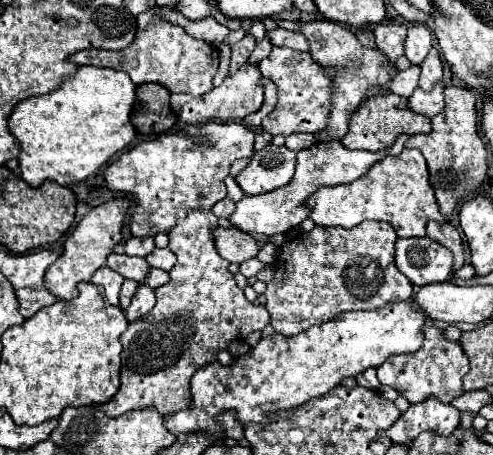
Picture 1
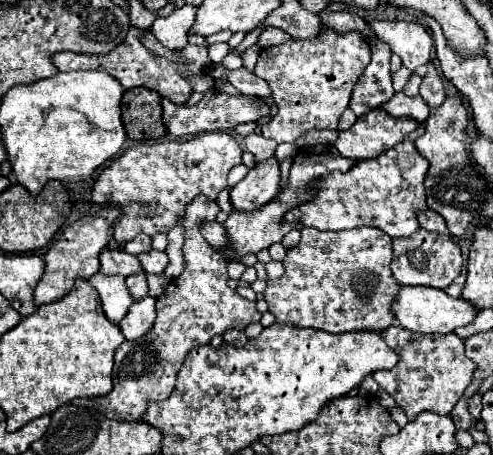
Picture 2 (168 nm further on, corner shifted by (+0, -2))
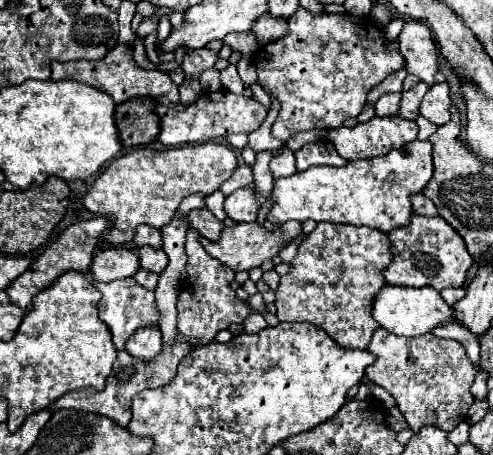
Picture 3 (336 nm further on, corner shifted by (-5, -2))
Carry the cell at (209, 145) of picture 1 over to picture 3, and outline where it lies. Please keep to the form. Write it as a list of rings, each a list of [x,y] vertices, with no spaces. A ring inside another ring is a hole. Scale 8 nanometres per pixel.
[[[206,142],[188,144],[180,148],[152,150],[146,146],[136,146],[124,156],[110,162],[110,166],[96,178],[88,194],[84,196],[84,206],[100,216],[110,218],[110,228],[104,232],[104,240],[120,246],[134,238],[140,224],[152,228],[164,228],[176,214],[178,204],[190,194],[212,194],[228,180],[238,166],[236,152],[226,144]]]

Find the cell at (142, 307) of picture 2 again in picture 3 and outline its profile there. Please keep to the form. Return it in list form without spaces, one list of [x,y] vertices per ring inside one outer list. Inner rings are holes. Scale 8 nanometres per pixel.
[[[156,324],[138,328],[126,342],[126,350],[136,358],[154,358],[162,348],[162,332]]]

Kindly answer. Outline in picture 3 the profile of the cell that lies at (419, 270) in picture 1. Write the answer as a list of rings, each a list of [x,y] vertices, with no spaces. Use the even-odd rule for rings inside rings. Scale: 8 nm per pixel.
[[[412,216],[410,224],[404,228],[398,228],[396,232],[388,234],[392,244],[394,260],[384,270],[386,284],[394,286],[432,286],[436,290],[448,288],[448,286],[462,286],[466,280],[466,272],[472,266],[472,256],[468,256],[466,244],[462,236],[448,226],[440,216],[428,218],[428,216]]]

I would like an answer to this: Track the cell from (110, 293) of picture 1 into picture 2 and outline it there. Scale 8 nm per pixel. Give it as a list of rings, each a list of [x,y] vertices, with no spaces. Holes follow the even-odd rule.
[[[97,272],[89,278],[89,284],[99,292],[101,308],[103,308],[103,314],[107,316],[107,320],[113,324],[119,324],[125,318],[129,306],[135,302],[135,298],[131,296],[131,292],[125,286],[125,278],[123,276],[105,276],[105,274]]]

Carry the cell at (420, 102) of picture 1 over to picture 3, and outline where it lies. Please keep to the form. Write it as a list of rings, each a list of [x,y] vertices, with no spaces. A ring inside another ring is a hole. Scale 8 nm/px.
[[[402,92],[382,94],[380,100],[376,102],[376,116],[396,116],[400,110],[400,100],[402,100]]]

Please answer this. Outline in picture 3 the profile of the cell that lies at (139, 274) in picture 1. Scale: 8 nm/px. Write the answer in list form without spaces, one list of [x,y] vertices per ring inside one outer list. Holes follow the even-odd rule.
[[[118,246],[118,248],[106,248],[100,254],[96,254],[90,272],[94,274],[94,280],[112,282],[112,280],[134,276],[138,268],[140,268],[140,262],[136,252],[124,246]]]

